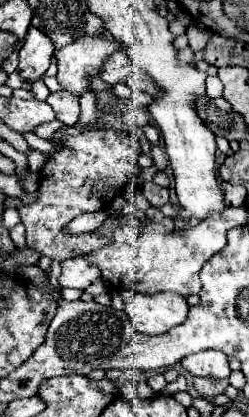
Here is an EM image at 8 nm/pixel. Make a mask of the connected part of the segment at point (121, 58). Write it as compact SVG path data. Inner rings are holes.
M117 51L115 55L111 55L111 61L105 65L101 79L109 85L117 85L117 83L125 83L127 75L133 71L133 65L129 61L129 57L123 51Z

